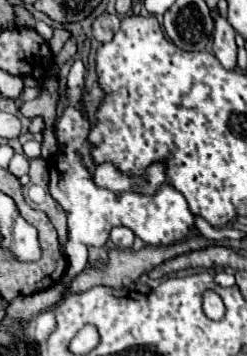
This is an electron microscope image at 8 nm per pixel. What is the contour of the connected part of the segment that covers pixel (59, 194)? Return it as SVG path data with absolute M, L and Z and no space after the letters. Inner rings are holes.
M75 59L67 75L67 87L63 93L67 105L55 127L59 153L49 163L49 193L67 213L69 225L69 241L65 245L69 269L63 277L63 283L69 283L77 273L81 273L87 267L87 247L105 245L109 239L109 231L117 225L133 229L133 233L147 245L171 245L183 241L183 237L189 237L195 231L195 215L187 207L185 197L169 183L163 183L159 191L155 191L153 195L135 191L115 193L95 185L93 175L79 153L79 147L83 145L83 139L87 139L91 129L87 117L83 115L83 93L85 93L85 65L79 59Z

